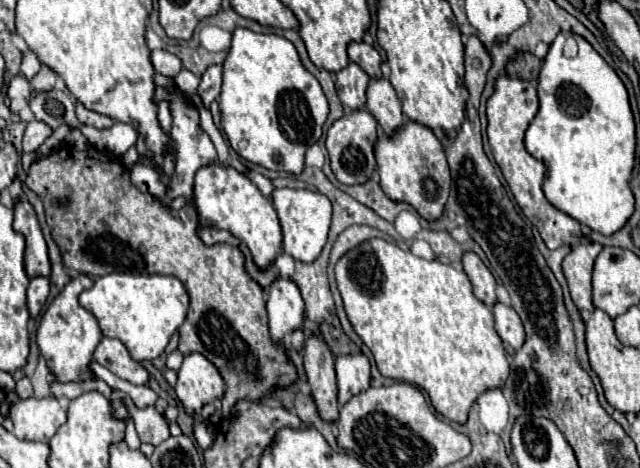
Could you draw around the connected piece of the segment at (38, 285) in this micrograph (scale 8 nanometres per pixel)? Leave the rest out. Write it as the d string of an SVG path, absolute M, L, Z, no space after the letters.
M34 276L30 278L30 286L28 286L28 310L30 316L38 316L42 312L42 306L48 298L48 290L50 290L50 280L46 276Z

